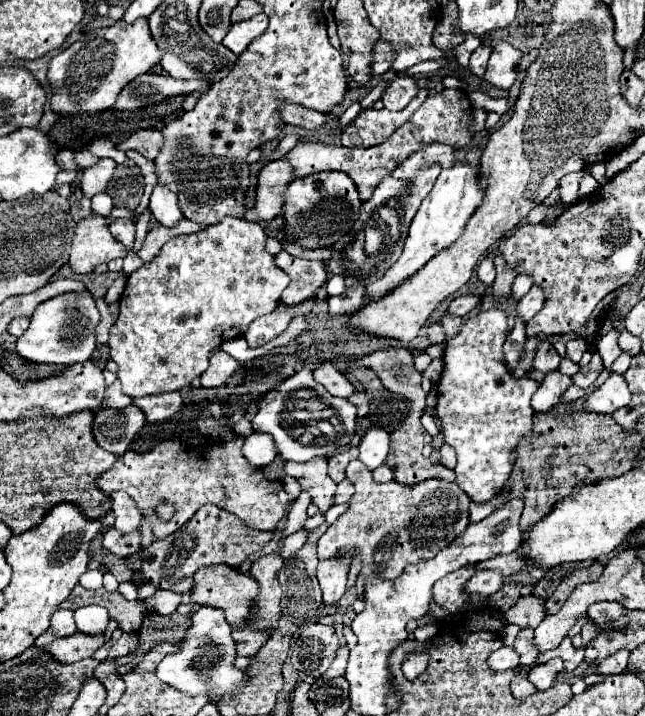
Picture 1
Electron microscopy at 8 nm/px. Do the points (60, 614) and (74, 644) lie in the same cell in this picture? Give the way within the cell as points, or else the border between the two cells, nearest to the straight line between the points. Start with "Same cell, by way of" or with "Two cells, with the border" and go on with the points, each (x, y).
Two cells, with the border (42, 648), (46, 647), (49, 643), (55, 641), (55, 639), (60, 639), (63, 637), (68, 637), (69, 635), (74, 635), (78, 630)

